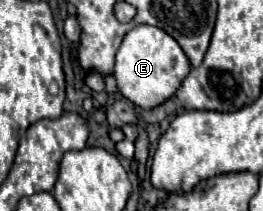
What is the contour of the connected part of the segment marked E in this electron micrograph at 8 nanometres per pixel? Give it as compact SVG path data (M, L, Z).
M136 25L134 29L130 29L116 53L114 77L118 83L118 91L142 109L152 109L174 95L188 73L190 61L180 45L166 31L152 25Z

